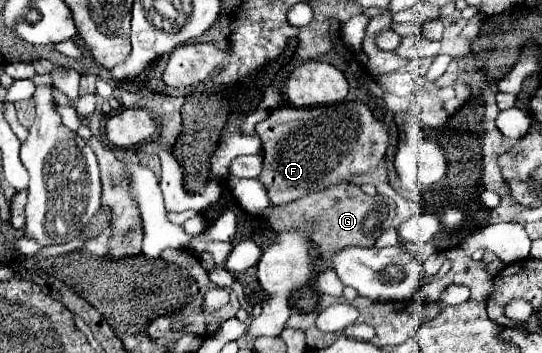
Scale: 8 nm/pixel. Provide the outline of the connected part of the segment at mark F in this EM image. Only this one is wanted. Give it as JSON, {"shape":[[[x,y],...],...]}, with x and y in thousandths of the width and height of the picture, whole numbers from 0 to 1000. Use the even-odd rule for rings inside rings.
{"shape":[[[625,289],[611,300],[589,300],[589,306],[537,306],[518,300],[496,323],[485,346],[470,357],[482,408],[485,408],[485,482],[482,482],[482,516],[496,550],[500,578],[526,578],[541,572],[577,538],[596,538],[622,516],[640,516],[648,493],[666,487],[688,487],[692,470],[707,453],[718,385],[710,357],[688,329],[681,300],[670,289]]]}

